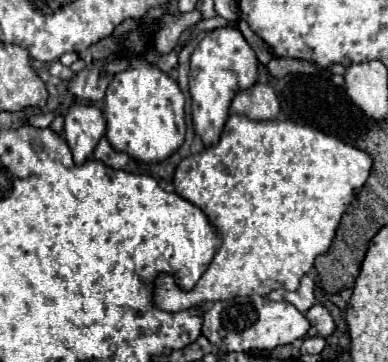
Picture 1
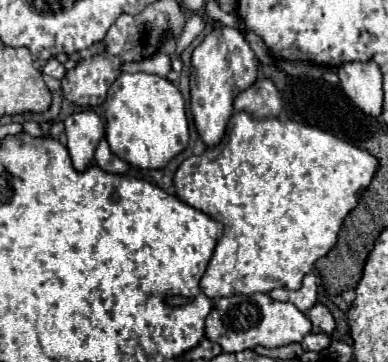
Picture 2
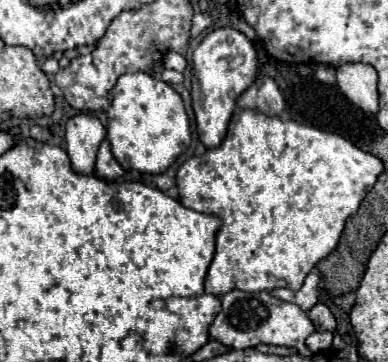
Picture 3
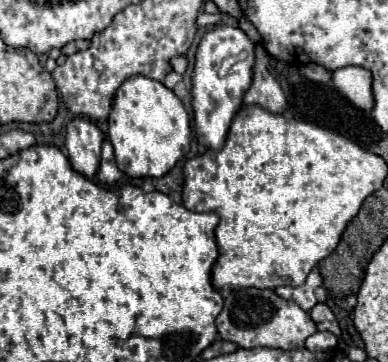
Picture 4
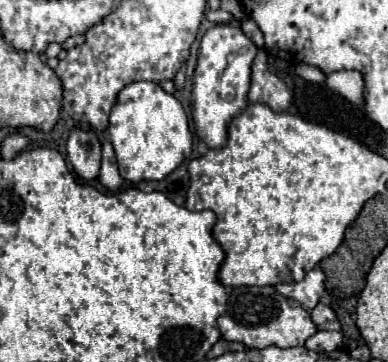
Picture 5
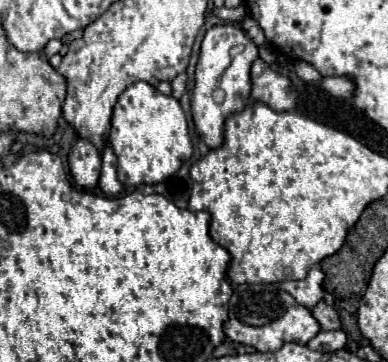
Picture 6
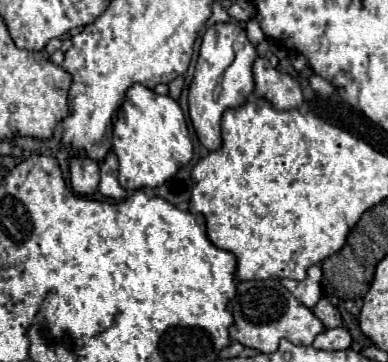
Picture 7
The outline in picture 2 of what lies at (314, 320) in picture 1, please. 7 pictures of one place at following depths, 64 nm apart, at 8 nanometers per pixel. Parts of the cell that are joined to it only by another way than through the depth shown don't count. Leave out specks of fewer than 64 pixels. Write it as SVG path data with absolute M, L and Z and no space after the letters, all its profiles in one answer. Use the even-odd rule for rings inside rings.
M316 304L310 312L308 312L308 318L312 322L312 330L314 332L324 332L324 334L332 334L334 330L334 318L330 314L330 310L324 306L324 304Z

